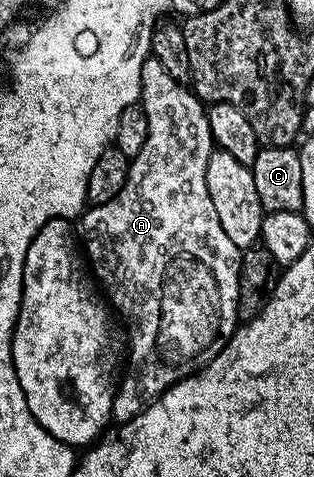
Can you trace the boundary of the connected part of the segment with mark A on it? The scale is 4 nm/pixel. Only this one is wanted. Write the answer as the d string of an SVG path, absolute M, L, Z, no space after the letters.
M153 58L145 60L142 66L139 103L143 107L150 126L146 146L142 146L142 150L137 156L131 157L128 165L128 177L119 194L110 202L89 207L79 221L81 224L78 224L79 231L82 233L82 248L86 253L87 263L94 273L99 287L106 293L111 307L115 309L119 319L126 325L126 332L130 337L130 351L126 356L127 368L119 381L114 406L112 407L112 420L116 422L133 420L139 412L144 411L148 405L153 404L157 398L162 396L167 388L174 387L178 381L185 380L187 376L194 376L201 368L205 368L222 351L228 339L232 337L232 333L236 331L238 309L240 307L240 258L242 250L238 246L234 246L234 242L230 242L229 236L226 235L226 230L222 230L222 222L218 222L218 214L214 211L214 202L210 202L210 190L206 186L206 170L214 151L214 141L210 134L205 105L189 85L179 84L166 72L162 63Z

